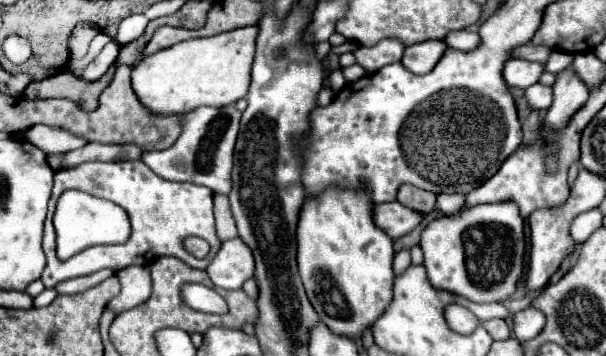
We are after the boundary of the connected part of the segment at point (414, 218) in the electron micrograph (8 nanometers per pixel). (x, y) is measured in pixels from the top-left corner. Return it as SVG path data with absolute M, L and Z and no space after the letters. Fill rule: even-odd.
M387 202L387 204L375 204L373 206L373 222L377 228L381 228L391 238L401 238L409 234L419 222L423 220L421 214L411 212L399 202Z

